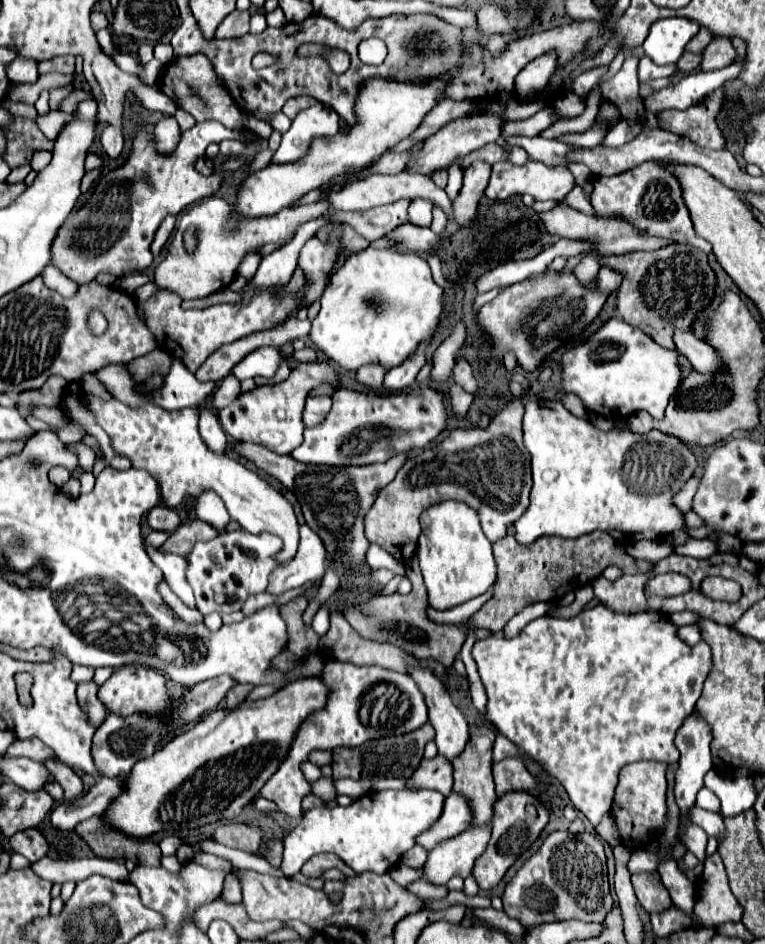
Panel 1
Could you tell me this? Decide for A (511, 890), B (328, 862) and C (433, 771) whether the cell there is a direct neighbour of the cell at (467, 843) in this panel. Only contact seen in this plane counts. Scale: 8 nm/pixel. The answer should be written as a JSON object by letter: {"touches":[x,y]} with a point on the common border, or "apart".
{"A":"apart","B":"apart","C":"apart"}

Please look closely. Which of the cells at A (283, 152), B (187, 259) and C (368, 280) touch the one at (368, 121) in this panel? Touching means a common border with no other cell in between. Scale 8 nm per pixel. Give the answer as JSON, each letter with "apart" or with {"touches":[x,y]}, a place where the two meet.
{"A":{"touches":[308,150]},"B":{"touches":[257,216]},"C":"apart"}

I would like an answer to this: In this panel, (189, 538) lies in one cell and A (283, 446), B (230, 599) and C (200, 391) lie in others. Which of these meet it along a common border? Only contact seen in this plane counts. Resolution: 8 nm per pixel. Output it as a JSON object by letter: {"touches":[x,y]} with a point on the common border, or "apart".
{"A":"apart","B":{"touches":[201,540]},"C":"apart"}

